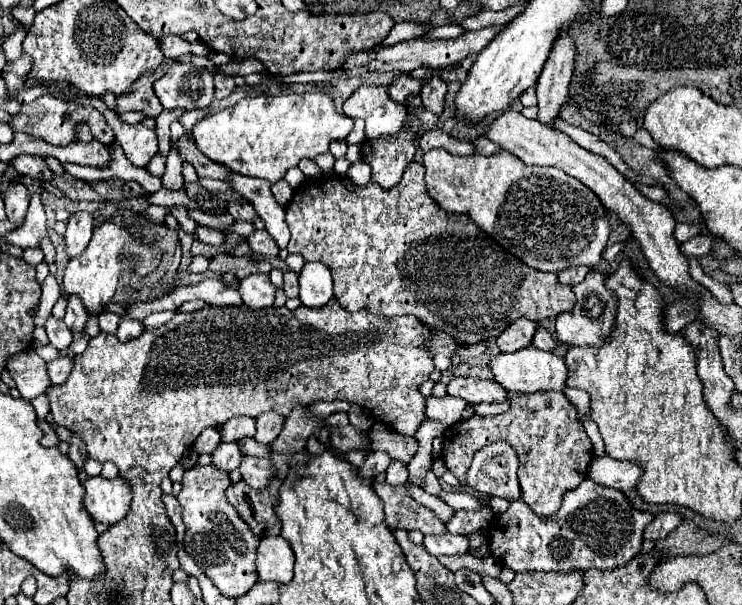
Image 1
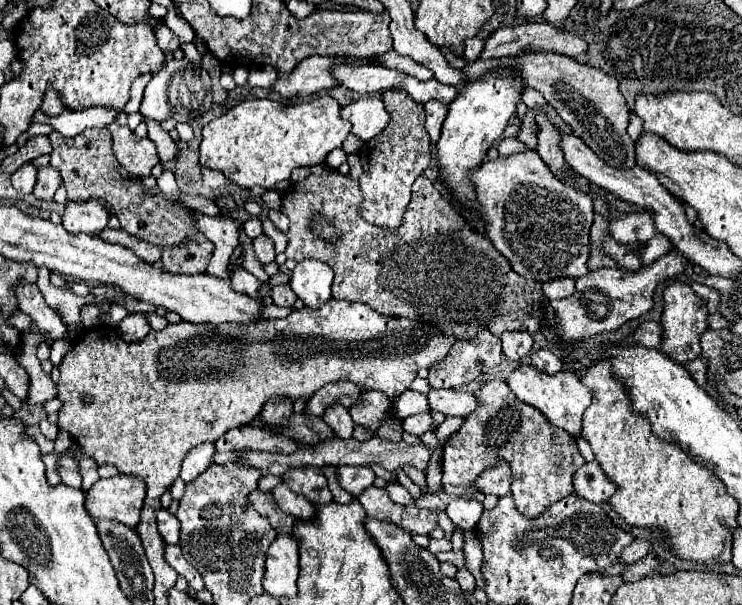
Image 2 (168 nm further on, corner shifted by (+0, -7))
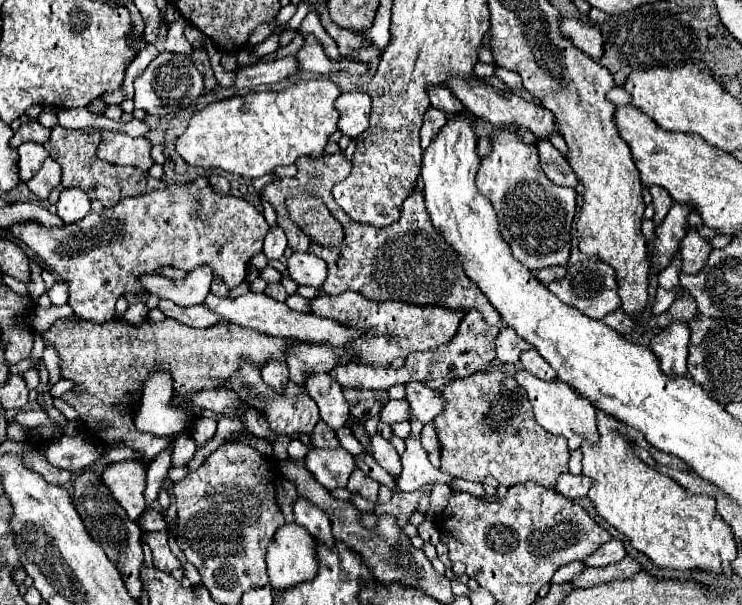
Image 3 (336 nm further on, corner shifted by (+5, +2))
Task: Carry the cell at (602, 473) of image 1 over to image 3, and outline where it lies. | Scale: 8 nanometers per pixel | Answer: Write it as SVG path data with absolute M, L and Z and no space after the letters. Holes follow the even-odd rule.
M561 474L561 478L557 480L557 486L555 486L555 492L567 496L567 498L583 498L587 496L591 488L591 478L579 474L579 476L573 476L573 474Z

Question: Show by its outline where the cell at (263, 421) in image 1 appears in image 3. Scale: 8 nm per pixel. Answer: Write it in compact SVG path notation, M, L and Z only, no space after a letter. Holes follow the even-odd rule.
M265 362L265 368L261 372L263 372L263 380L271 384L277 392L281 392L289 380L289 370L287 364L283 362Z

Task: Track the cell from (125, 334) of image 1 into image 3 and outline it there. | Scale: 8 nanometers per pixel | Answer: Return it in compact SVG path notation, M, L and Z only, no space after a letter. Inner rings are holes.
M137 302L137 304L133 304L133 306L129 306L127 308L127 312L125 312L125 316L123 316L127 322L143 322L145 318L147 318L147 306L143 304L143 302Z

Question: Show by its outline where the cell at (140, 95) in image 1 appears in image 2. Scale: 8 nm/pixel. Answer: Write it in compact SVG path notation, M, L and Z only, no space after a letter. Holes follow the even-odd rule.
M144 119L144 123L148 125L148 137L150 137L150 139L156 143L156 147L158 147L160 161L162 161L162 163L174 161L174 159L178 157L180 143L178 143L178 141L172 141L170 135L168 135L168 131L164 131L156 119Z

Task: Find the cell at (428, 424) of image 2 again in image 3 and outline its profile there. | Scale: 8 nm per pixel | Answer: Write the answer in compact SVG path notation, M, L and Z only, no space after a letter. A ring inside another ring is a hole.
M389 400L381 412L379 412L379 420L387 422L387 424L395 424L395 422L403 422L409 416L409 408L405 400Z

